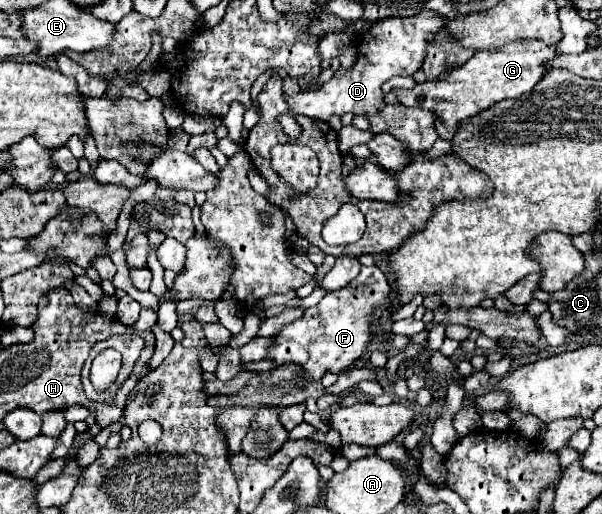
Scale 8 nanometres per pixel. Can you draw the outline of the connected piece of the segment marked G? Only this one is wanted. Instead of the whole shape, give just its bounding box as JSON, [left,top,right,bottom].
[393,40,555,140]

